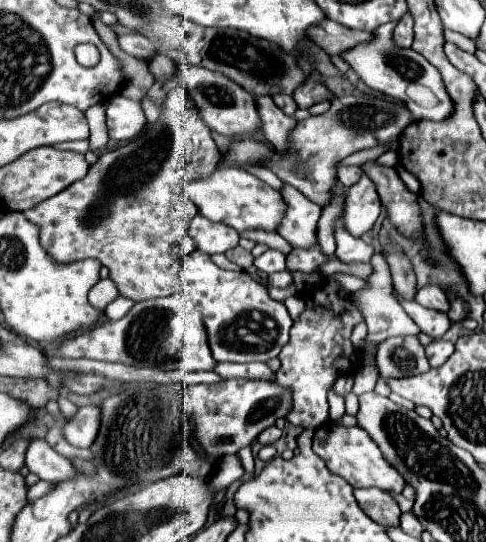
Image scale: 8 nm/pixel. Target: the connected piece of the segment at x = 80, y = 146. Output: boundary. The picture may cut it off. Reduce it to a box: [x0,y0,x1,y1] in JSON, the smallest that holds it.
[56,140,90,154]

